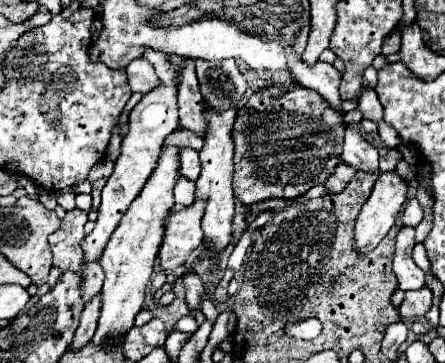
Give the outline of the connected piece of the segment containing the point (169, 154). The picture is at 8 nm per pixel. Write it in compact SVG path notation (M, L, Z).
M167 147L165 151L161 151L155 171L147 179L145 187L135 197L135 201L129 205L127 213L123 215L119 227L115 229L115 233L111 235L103 251L103 257L99 263L105 271L105 285L101 289L103 307L99 315L99 325L91 339L95 345L113 345L121 341L127 335L127 331L133 327L135 315L141 311L141 305L145 299L145 287L151 281L155 259L163 243L165 223L175 205L173 187L177 185L181 177L179 153L181 153L179 147Z

